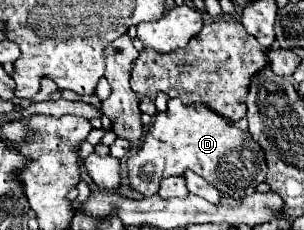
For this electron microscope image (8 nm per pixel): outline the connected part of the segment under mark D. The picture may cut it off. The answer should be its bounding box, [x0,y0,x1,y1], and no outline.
[126,98,266,196]

